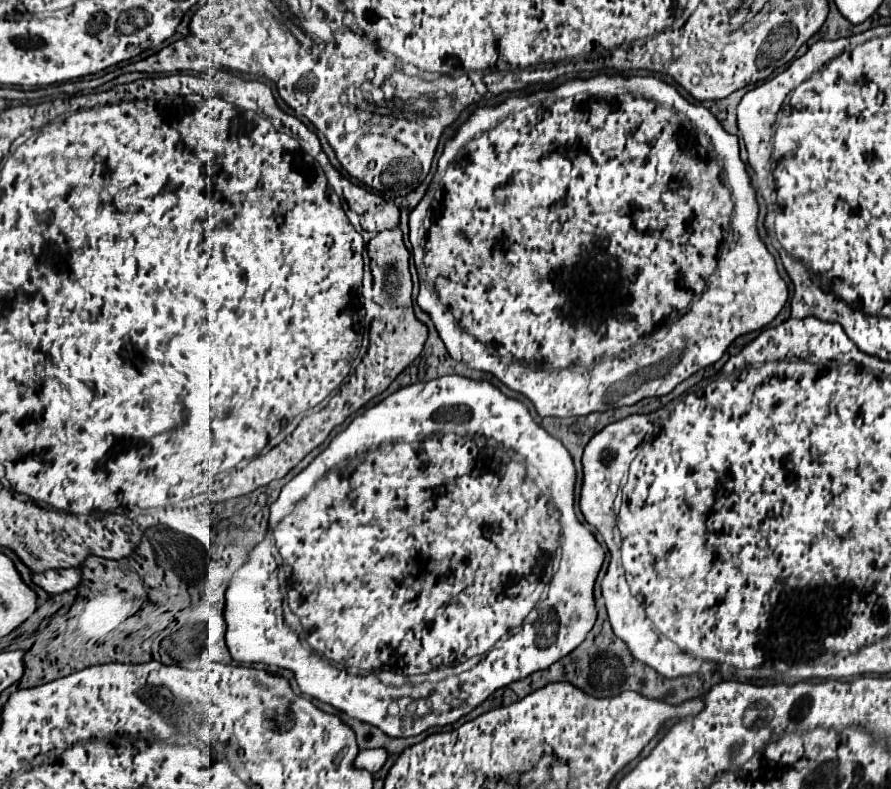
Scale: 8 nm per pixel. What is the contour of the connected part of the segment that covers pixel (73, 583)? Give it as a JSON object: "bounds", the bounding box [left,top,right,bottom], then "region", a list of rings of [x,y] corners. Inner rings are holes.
{"bounds":[33,569,81,595],"region":[[[51,569],[51,571],[43,571],[43,573],[33,575],[33,583],[39,585],[49,595],[69,591],[69,589],[77,587],[79,581],[81,581],[79,569]]]}

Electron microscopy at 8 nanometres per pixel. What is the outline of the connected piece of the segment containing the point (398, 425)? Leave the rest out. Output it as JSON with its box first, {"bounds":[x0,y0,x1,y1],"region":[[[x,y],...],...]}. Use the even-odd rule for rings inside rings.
{"bounds":[223,375,605,737],"region":[[[447,375],[447,377],[433,379],[433,381],[421,381],[421,383],[401,387],[399,391],[385,397],[381,403],[365,409],[363,415],[357,415],[345,431],[337,433],[331,439],[331,445],[323,453],[319,453],[309,463],[307,469],[303,469],[297,477],[293,477],[281,489],[279,499],[271,505],[267,543],[265,541],[259,543],[259,547],[249,553],[247,561],[233,573],[229,587],[225,591],[225,611],[223,611],[225,623],[227,623],[225,641],[227,641],[227,649],[231,657],[239,663],[263,663],[267,667],[291,671],[303,695],[329,703],[335,709],[347,713],[349,717],[361,723],[379,727],[385,735],[391,735],[391,737],[413,737],[431,727],[445,727],[445,725],[459,721],[463,715],[467,715],[477,705],[481,705],[493,691],[507,687],[507,683],[519,681],[535,671],[547,669],[551,663],[569,655],[575,647],[579,647],[579,643],[583,643],[583,639],[587,637],[587,633],[591,631],[597,619],[593,587],[595,587],[599,569],[603,565],[605,551],[595,539],[595,535],[575,515],[575,479],[577,479],[577,471],[575,471],[573,459],[569,451],[565,449],[565,445],[559,439],[551,437],[543,427],[537,425],[529,409],[521,401],[505,397],[491,383],[473,381],[473,379],[459,377],[459,375]],[[273,539],[275,539],[275,547],[279,551],[281,561],[289,563],[291,567],[289,585],[295,589],[295,595],[287,595],[287,601],[289,601],[291,611],[299,617],[303,629],[307,631],[305,643],[309,647],[303,647],[297,635],[289,631],[289,627],[285,625],[283,611],[281,611],[283,593],[281,593],[281,587],[277,585],[277,565],[273,559],[273,551],[275,551]],[[559,539],[561,539],[563,559],[561,559],[559,571],[551,579],[547,573],[549,571],[547,567],[551,563],[553,553],[559,549]],[[507,631],[517,631],[517,633],[513,633],[511,637],[503,641],[503,635],[507,635]],[[475,655],[479,657],[485,655],[485,659],[481,659],[481,663],[473,667],[471,671],[461,673],[457,677],[447,677],[441,683],[423,683],[423,685],[405,683],[403,687],[393,687],[393,685],[383,685],[371,675],[371,671],[387,665],[399,671],[401,675],[409,677],[417,673],[429,673],[437,667],[445,667],[455,661],[463,663]]]}

